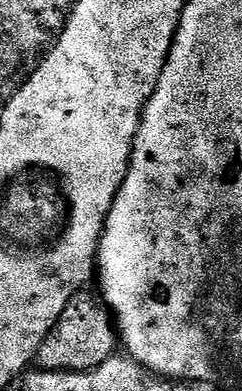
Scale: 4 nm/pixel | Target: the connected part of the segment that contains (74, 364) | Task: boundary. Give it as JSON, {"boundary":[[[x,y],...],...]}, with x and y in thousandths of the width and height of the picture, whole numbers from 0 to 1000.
{"boundary":[[[339,744],[260,785],[260,806],[202,841],[145,910],[149,931],[190,954],[368,954],[475,903],[475,836],[459,801],[368,744]]]}

